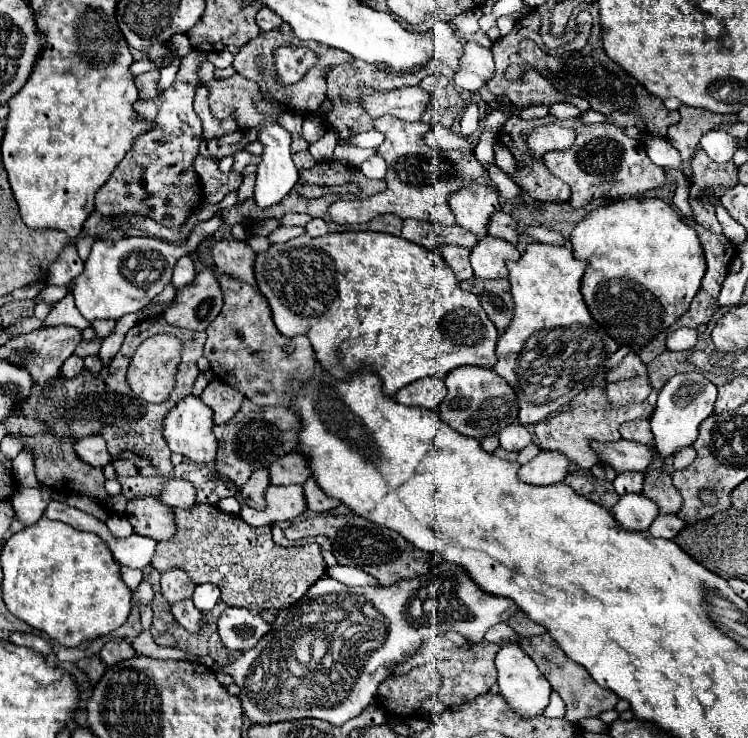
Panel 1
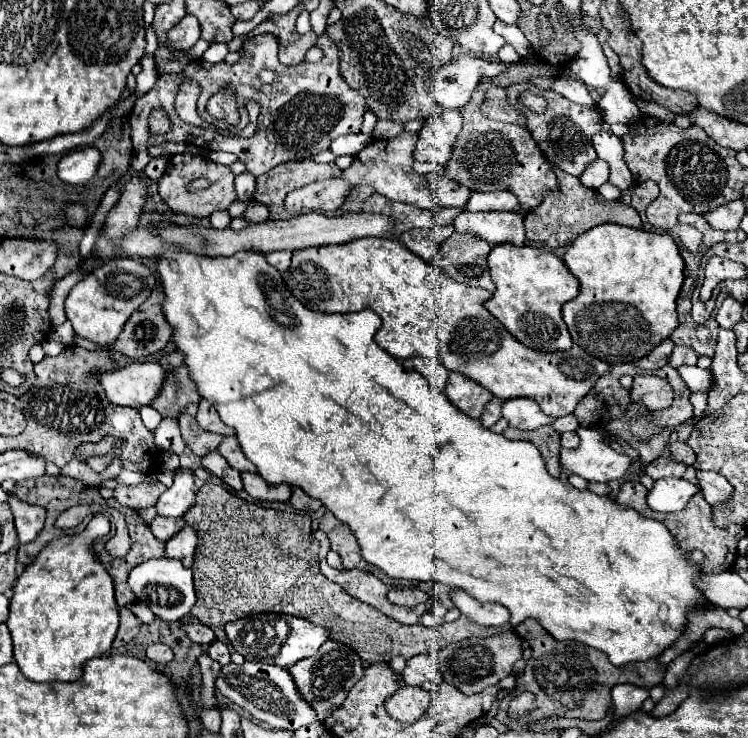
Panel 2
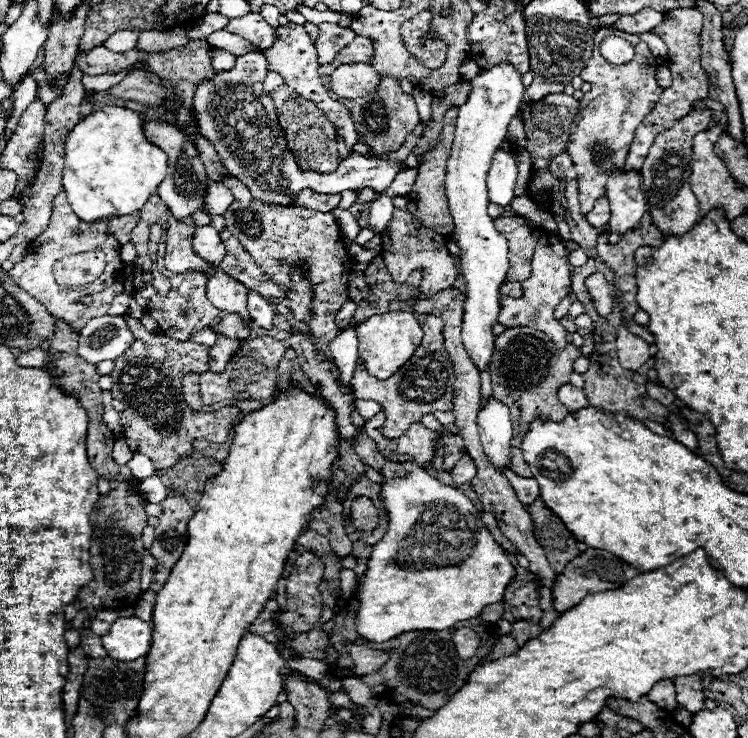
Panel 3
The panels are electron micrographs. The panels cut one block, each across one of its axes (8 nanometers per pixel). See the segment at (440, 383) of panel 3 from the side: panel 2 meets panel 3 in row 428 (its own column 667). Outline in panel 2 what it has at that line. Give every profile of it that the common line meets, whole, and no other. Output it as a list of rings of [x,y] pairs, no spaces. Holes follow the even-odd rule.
[[[634,376],[632,402],[644,404],[648,410],[662,410],[672,402],[672,386],[658,376]]]

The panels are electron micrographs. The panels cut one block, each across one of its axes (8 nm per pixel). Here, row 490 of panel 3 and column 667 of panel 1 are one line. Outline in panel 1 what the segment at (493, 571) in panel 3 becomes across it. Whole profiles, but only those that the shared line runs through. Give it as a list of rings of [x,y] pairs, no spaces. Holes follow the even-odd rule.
[[[700,372],[676,374],[672,376],[658,394],[656,410],[652,414],[652,448],[656,452],[656,460],[664,462],[674,456],[680,448],[692,446],[698,438],[698,426],[712,414],[716,402],[716,386],[706,380]]]

